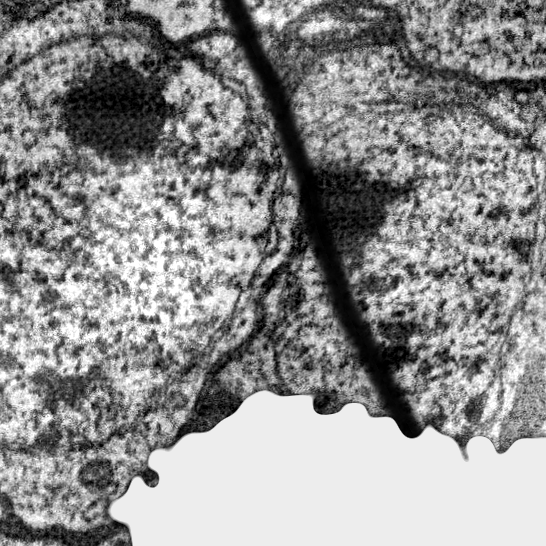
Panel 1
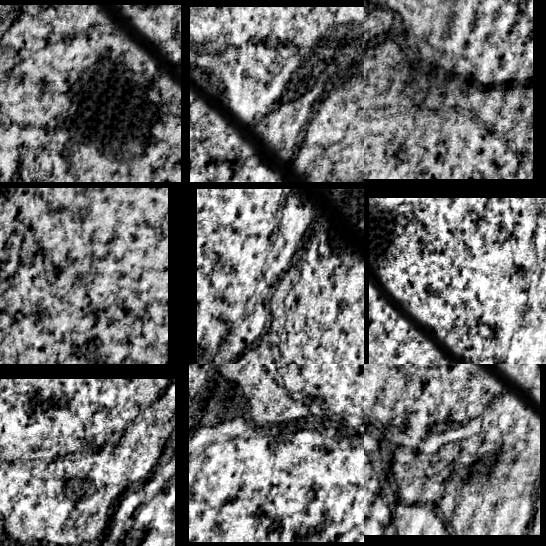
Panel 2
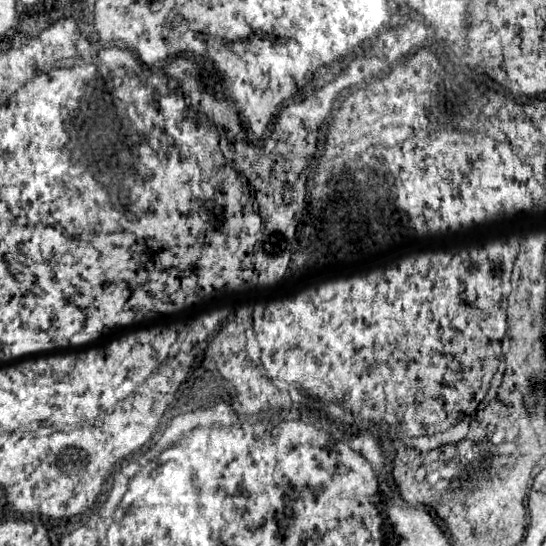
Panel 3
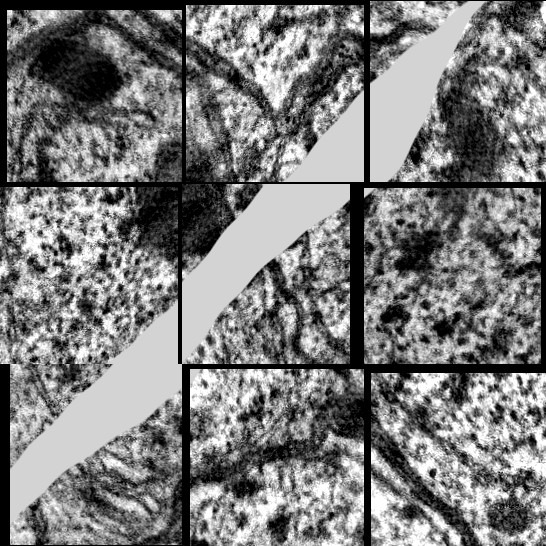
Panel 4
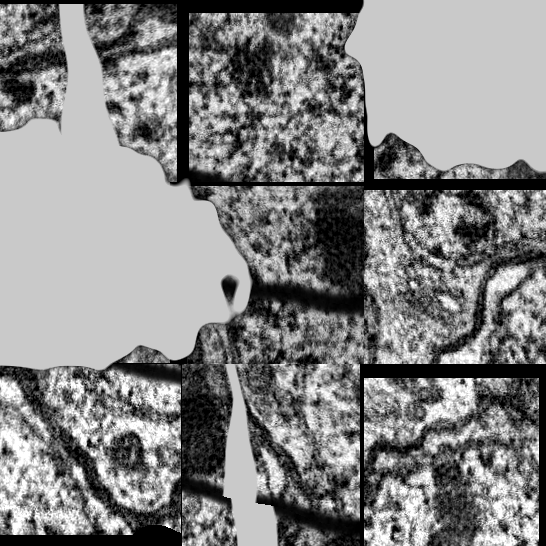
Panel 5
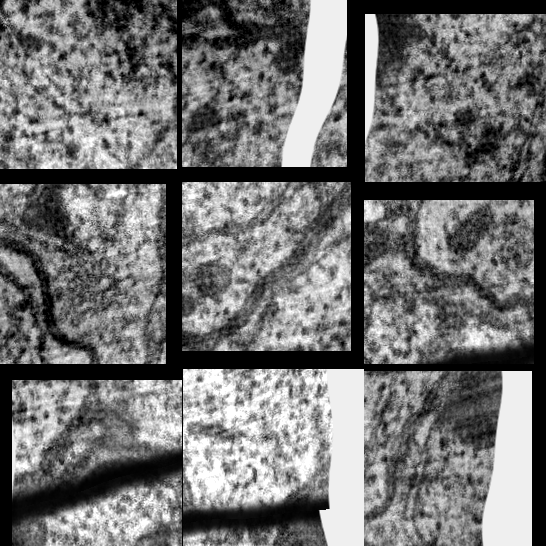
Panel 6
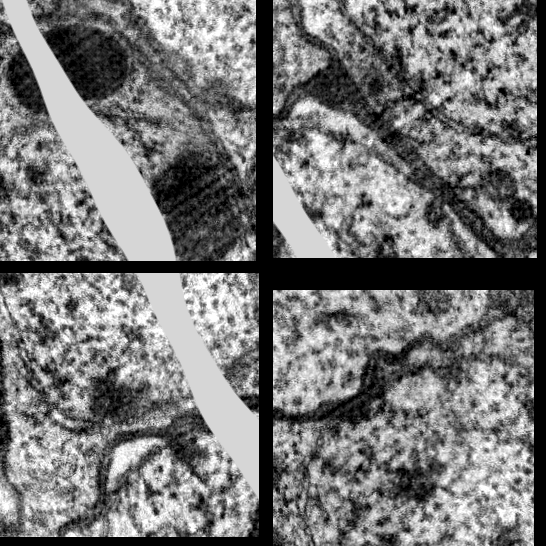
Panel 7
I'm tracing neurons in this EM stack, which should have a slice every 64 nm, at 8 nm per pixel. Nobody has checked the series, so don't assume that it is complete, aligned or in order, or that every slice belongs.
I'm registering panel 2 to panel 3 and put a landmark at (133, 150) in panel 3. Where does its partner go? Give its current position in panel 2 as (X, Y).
(141, 119)

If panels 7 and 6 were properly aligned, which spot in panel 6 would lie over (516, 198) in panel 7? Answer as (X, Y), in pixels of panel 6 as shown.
(191, 293)

